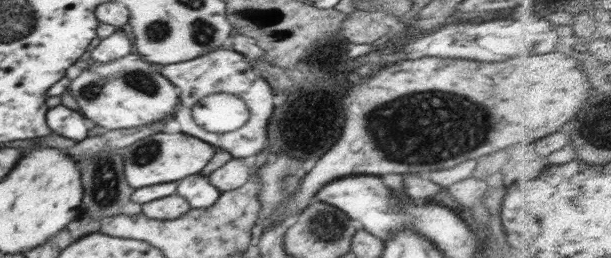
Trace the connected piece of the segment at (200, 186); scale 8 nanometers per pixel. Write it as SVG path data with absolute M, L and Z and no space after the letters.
M191 175L177 187L177 195L185 197L191 208L210 208L221 194L205 175Z

